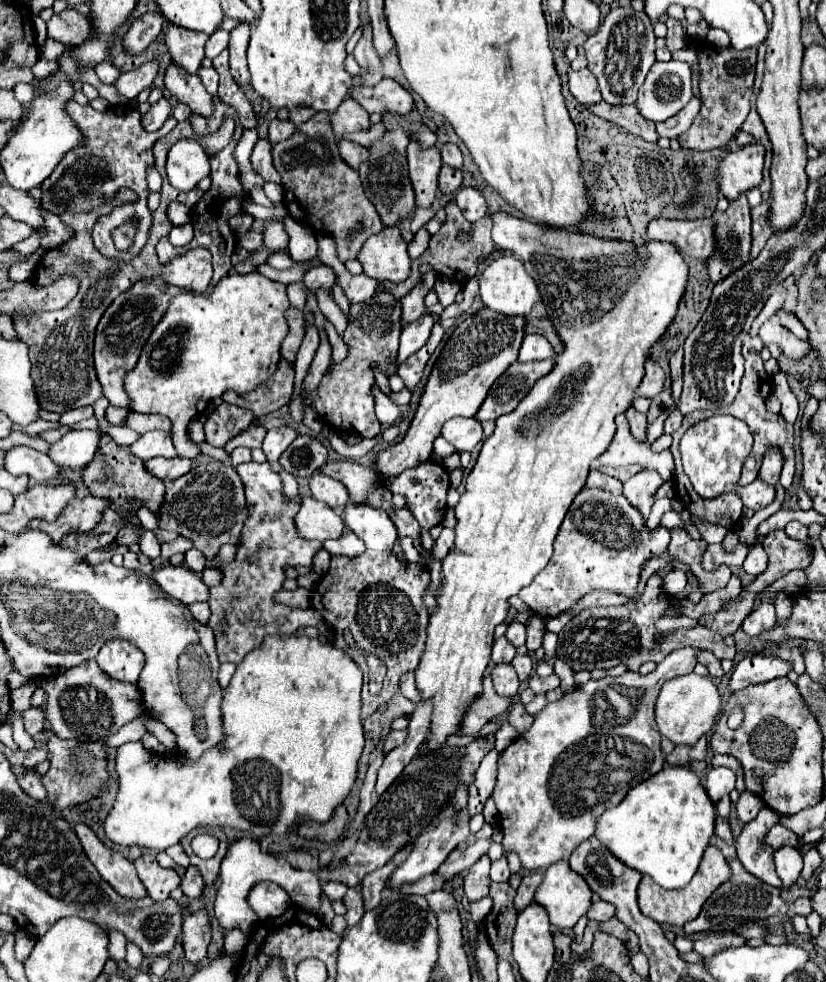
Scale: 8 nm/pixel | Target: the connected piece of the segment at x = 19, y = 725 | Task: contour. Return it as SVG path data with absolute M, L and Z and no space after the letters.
M20 711L13 712L12 729L13 739L20 750L30 751L35 747L33 738L25 732L22 714Z

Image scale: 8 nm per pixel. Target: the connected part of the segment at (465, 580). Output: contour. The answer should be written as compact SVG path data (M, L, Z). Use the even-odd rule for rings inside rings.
M496 214L492 216L494 220L494 228L492 228L492 240L497 249L508 250L510 254L514 254L516 258L522 260L526 272L536 280L538 288L540 288L540 296L542 302L546 306L546 314L552 322L552 326L556 328L560 340L562 340L562 350L556 354L554 358L554 368L552 372L548 372L546 376L542 376L534 386L532 392L526 394L526 398L520 400L520 404L510 412L510 414L502 414L496 420L496 430L484 440L480 456L466 480L466 492L460 496L460 502L456 506L456 542L454 542L454 550L448 552L448 556L442 560L442 576L444 576L444 586L440 588L440 596L438 600L438 610L434 614L430 614L430 624L428 624L428 640L426 640L426 650L422 654L420 666L416 670L416 686L422 692L422 698L432 698L434 700L434 714L432 714L432 726L430 726L430 738L428 738L428 748L434 750L438 744L442 744L446 740L446 736L456 734L458 732L458 724L462 720L464 708L482 692L482 676L484 670L490 662L490 648L492 648L492 634L494 628L498 624L504 622L506 614L508 614L508 600L510 596L518 594L524 586L528 586L536 574L548 564L550 556L552 556L552 544L554 538L558 534L558 528L574 500L574 496L584 488L586 484L586 476L590 472L590 462L596 460L602 452L606 452L606 448L610 446L610 440L614 438L616 432L616 424L614 424L614 416L618 412L626 412L626 408L632 406L632 398L636 394L636 388L642 382L642 374L644 374L644 364L650 356L650 350L656 342L660 342L660 338L664 336L668 324L674 320L678 306L682 302L682 296L686 294L686 284L688 284L688 264L684 262L682 254L678 252L678 248L672 242L658 242L658 240L650 240L644 242L642 246L636 246L632 242L622 242L622 240L600 240L598 236L590 236L590 234L582 234L582 232L568 232L568 230L554 230L554 228L540 228L528 220L520 220L508 214Z

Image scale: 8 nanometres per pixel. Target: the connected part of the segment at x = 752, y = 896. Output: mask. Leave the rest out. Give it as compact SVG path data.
M730 860L728 862L732 868L730 880L726 880L702 906L702 912L696 920L690 920L682 926L686 936L700 934L700 932L734 932L736 928L744 924L754 924L762 922L766 918L778 916L780 914L780 890L774 886L764 884L756 876L750 876L740 864L740 860Z

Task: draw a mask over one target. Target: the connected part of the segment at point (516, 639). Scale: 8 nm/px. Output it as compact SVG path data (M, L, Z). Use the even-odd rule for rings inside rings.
M510 622L508 630L506 630L506 638L514 644L514 646L522 646L526 640L526 628L520 622Z

